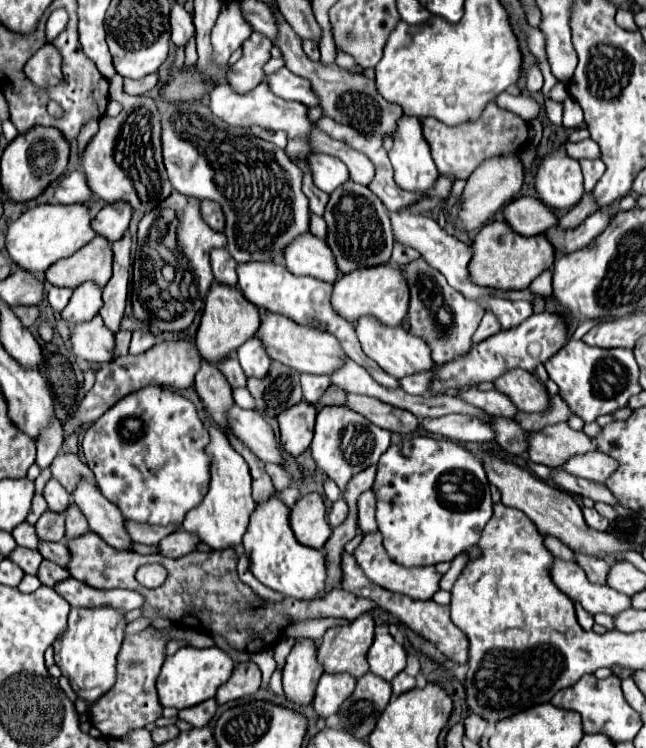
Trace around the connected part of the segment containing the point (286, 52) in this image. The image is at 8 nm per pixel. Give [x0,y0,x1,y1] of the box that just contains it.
[268,4,404,136]

